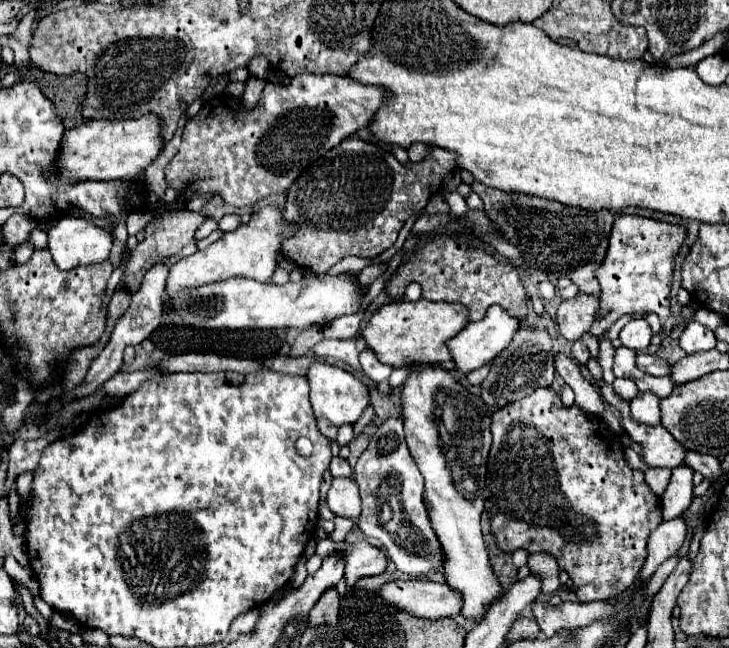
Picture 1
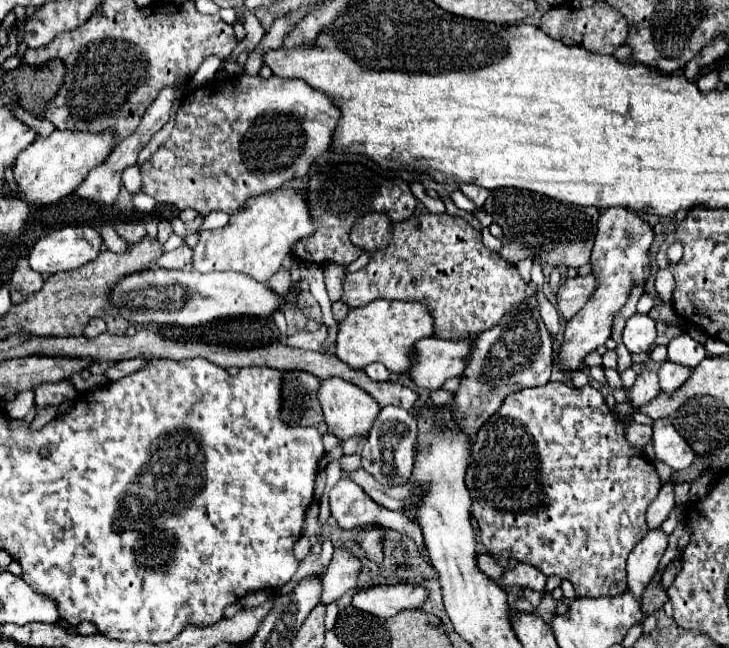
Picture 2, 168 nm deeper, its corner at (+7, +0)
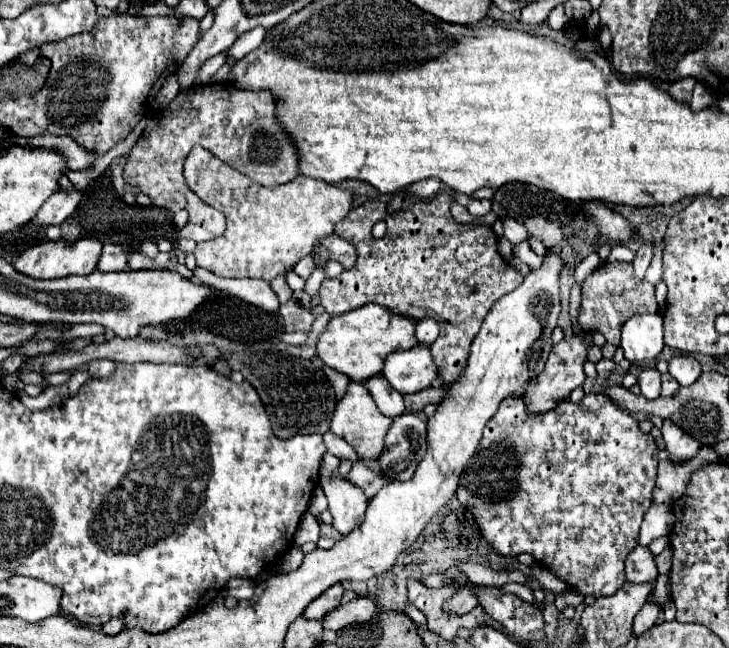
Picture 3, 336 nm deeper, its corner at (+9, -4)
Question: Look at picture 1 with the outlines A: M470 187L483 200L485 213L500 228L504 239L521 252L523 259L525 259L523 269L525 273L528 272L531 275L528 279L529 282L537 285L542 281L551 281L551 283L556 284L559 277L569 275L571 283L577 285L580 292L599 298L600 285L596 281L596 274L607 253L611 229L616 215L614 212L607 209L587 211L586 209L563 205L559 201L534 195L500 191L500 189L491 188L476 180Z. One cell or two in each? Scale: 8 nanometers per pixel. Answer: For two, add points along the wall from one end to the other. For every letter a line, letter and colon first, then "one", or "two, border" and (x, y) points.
A: one

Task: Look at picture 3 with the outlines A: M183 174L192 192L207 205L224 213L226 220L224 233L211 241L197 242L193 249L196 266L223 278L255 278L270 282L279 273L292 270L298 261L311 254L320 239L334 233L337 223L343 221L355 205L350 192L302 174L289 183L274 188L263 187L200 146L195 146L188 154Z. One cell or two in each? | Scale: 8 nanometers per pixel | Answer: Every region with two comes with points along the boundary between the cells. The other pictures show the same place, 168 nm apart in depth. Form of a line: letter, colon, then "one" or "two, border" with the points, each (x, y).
A: one

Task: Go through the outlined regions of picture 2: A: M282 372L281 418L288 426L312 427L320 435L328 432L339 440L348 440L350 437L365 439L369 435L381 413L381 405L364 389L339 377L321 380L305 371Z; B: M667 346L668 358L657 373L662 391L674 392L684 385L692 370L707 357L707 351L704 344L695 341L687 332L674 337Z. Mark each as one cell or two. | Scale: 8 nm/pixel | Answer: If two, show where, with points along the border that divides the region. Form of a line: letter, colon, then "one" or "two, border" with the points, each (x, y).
A: two, border (321, 380), (316, 395), (327, 431)
B: two, border (667, 360), (684, 365), (691, 370)

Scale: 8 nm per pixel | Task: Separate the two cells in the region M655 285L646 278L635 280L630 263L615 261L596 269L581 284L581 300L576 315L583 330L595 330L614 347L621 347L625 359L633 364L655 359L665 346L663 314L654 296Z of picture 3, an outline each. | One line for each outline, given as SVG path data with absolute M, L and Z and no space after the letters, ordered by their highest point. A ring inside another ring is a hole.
M615 261L604 264L596 269L581 284L581 300L576 315L577 323L583 330L595 330L605 337L606 342L614 347L621 343L622 324L629 317L636 314L653 314L659 312L659 304L654 296L655 285L649 283L646 278L643 281L635 280L633 268L630 263Z
M661 312L636 314L622 324L620 347L633 364L655 359L664 346Z

